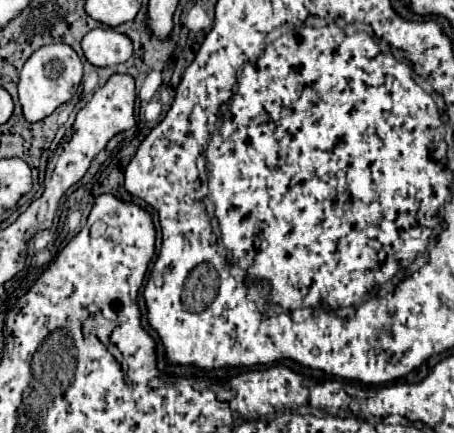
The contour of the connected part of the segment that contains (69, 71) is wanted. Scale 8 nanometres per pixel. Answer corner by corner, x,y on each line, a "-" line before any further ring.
55,43
37,49
23,65
19,77
19,103
23,107
25,119
29,123
37,123
49,117
59,105
67,103
73,97
73,93
81,83
81,77
83,77
83,63
69,45

